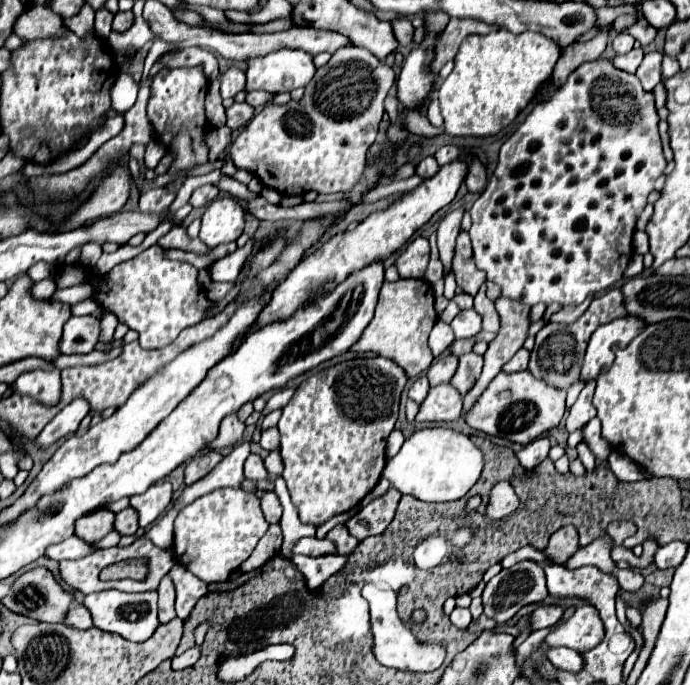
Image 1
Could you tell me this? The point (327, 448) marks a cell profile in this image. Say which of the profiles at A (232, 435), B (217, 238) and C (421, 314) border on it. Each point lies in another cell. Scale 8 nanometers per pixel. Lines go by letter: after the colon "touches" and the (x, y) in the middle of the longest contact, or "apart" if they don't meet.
A: apart
B: apart
C: touches (395, 361)

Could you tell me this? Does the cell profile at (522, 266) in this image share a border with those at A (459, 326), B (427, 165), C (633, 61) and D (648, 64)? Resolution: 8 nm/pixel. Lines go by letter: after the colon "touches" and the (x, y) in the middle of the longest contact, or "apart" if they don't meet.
A: apart
B: apart
C: touches (619, 68)
D: touches (641, 83)

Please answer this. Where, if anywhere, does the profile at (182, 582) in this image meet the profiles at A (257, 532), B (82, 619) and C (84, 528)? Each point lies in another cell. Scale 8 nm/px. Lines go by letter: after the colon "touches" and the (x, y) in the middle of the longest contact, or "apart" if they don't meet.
A: touches (191, 572)
B: apart
C: apart

